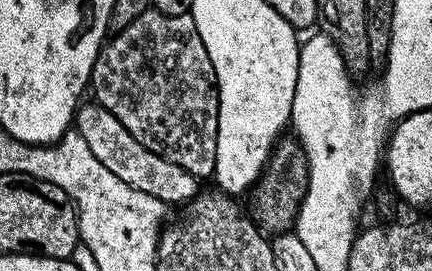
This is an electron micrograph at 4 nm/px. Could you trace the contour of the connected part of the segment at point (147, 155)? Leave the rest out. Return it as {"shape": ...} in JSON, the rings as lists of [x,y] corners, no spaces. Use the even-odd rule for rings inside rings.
{"shape":[[[83,104],[76,109],[73,119],[74,129],[85,138],[93,156],[97,156],[97,160],[101,160],[101,164],[105,164],[105,168],[109,168],[109,172],[113,172],[113,176],[117,176],[117,180],[125,180],[125,184],[129,184],[129,188],[137,188],[137,192],[145,192],[149,196],[161,200],[164,204],[172,204],[171,202],[186,204],[200,193],[200,179],[185,172],[185,168],[157,156],[157,152],[149,152],[149,148],[142,146],[123,127],[121,120],[117,120],[117,116],[113,116],[103,106],[90,105]]]}

